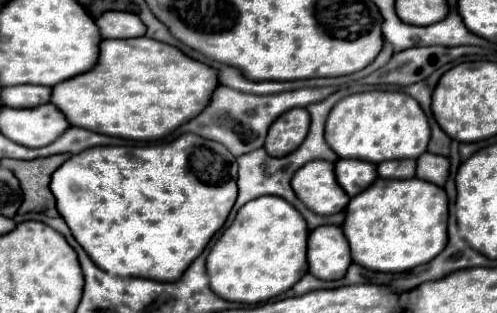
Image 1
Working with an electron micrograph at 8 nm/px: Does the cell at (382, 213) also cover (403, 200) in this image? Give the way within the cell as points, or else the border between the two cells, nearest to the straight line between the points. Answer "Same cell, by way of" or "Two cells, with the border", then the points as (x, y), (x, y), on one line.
Same cell, by way of (383, 208)

